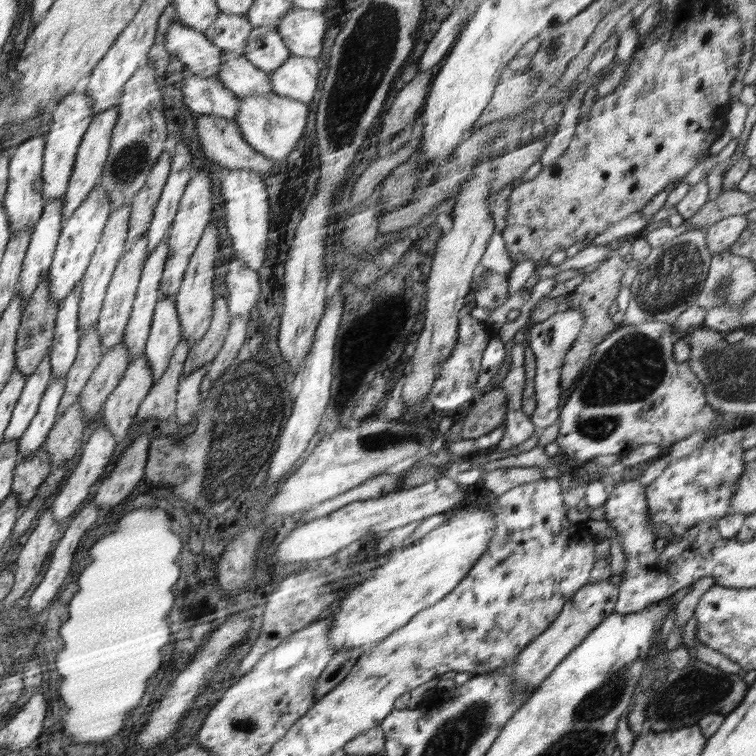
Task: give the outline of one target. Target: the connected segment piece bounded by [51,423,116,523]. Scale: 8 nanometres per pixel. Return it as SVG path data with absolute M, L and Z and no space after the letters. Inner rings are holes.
M101 423L101 425L92 432L87 444L84 445L80 461L76 464L68 480L66 480L66 484L58 491L58 496L56 496L56 500L54 500L51 505L54 520L65 523L78 512L80 506L87 500L88 494L90 494L90 488L102 478L102 474L106 472L106 468L112 465L112 456L114 456L115 447L116 441L114 441L112 433L108 432L104 424Z

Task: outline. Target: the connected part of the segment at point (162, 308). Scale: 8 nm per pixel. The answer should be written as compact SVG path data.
M160 293L143 352L153 371L153 384L158 383L169 368L182 331L176 298Z

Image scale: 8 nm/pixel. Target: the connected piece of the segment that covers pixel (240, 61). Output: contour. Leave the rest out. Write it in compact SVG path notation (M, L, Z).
M223 51L221 64L219 82L238 97L274 93L270 85L270 74L254 66L245 56Z

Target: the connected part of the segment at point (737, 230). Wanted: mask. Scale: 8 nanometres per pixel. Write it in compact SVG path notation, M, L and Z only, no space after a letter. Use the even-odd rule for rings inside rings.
M733 215L705 229L705 241L712 254L728 250L737 242L738 238L748 226L744 215Z

